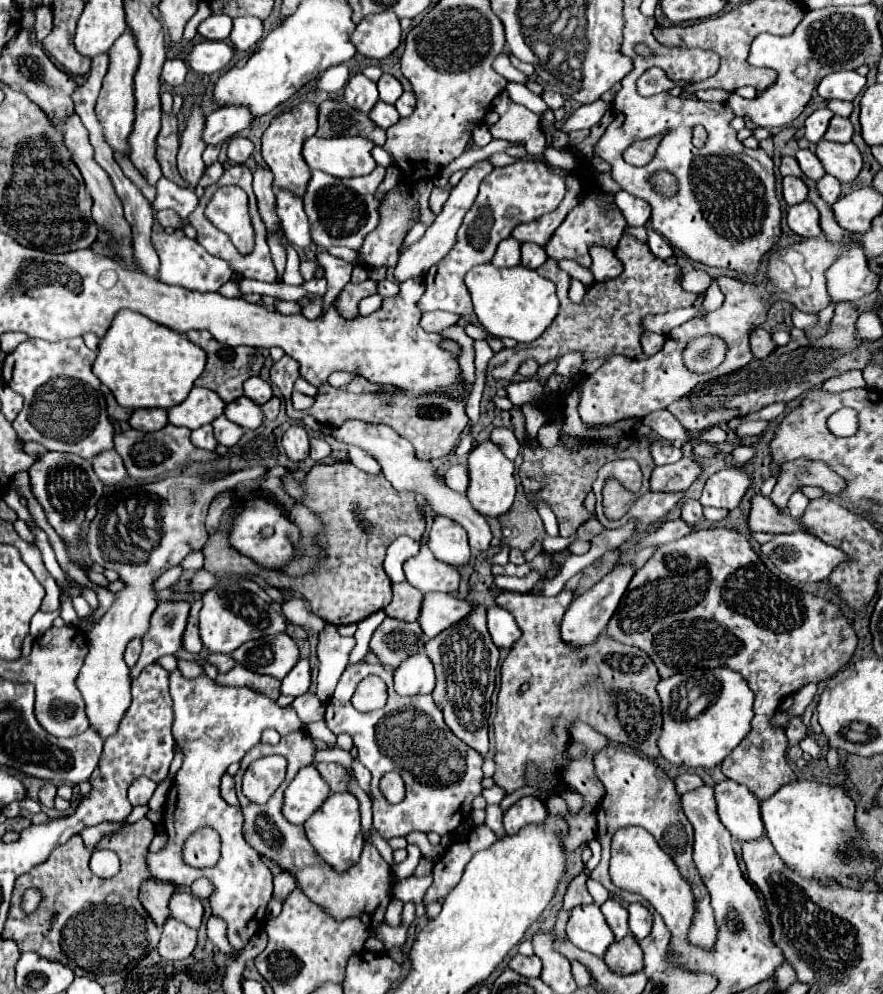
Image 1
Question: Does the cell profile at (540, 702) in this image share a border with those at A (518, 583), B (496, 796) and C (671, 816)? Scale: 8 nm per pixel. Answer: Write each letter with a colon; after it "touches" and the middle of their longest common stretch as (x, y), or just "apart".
A: touches (515, 591)
B: touches (503, 788)
C: touches (638, 752)

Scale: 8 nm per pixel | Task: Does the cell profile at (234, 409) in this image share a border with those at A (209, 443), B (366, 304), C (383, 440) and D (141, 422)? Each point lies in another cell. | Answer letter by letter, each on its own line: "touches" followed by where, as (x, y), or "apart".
A: apart
B: apart
C: apart
D: apart

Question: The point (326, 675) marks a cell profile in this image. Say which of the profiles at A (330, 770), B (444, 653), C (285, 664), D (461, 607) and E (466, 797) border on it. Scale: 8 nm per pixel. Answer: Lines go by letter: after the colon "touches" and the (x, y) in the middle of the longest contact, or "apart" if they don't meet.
A: apart
B: apart
C: apart
D: apart
E: touches (337, 684)

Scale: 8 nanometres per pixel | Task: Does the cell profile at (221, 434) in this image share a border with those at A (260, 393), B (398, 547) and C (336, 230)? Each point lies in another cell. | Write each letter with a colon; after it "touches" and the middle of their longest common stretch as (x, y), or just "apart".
A: apart
B: apart
C: apart

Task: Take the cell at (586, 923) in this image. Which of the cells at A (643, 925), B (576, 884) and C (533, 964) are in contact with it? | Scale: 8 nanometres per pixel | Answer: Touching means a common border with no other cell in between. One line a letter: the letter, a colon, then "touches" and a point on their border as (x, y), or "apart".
A: apart
B: touches (579, 905)
C: apart

